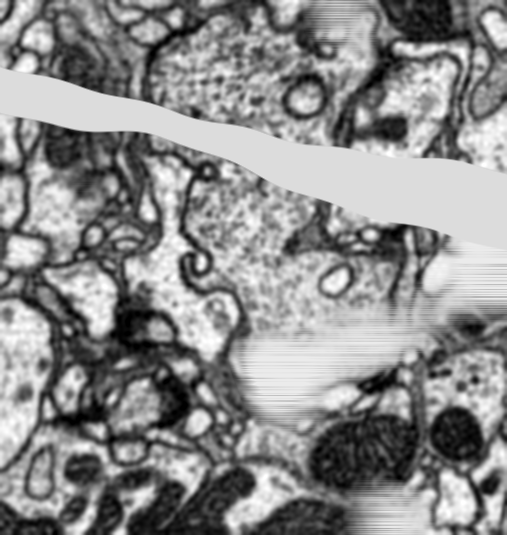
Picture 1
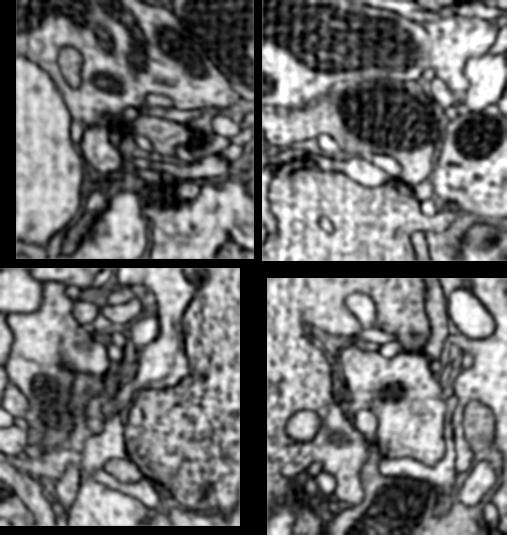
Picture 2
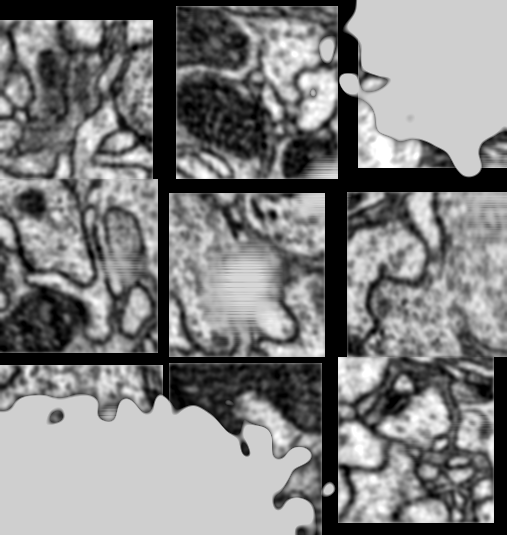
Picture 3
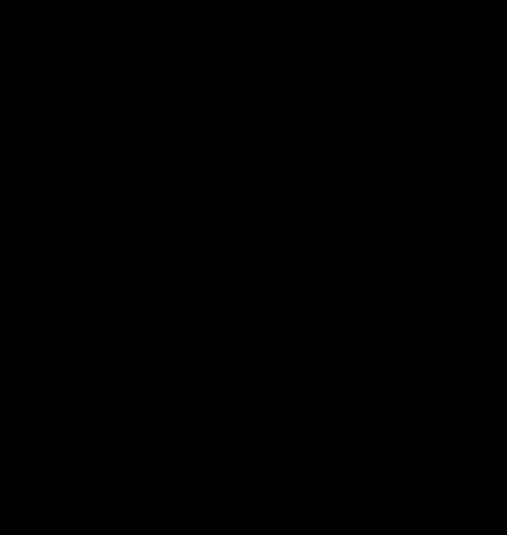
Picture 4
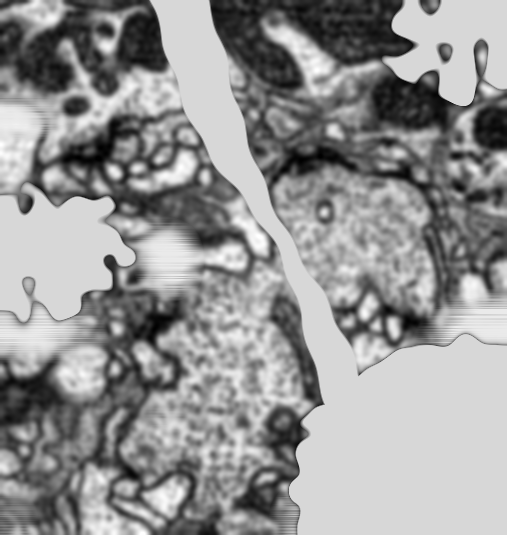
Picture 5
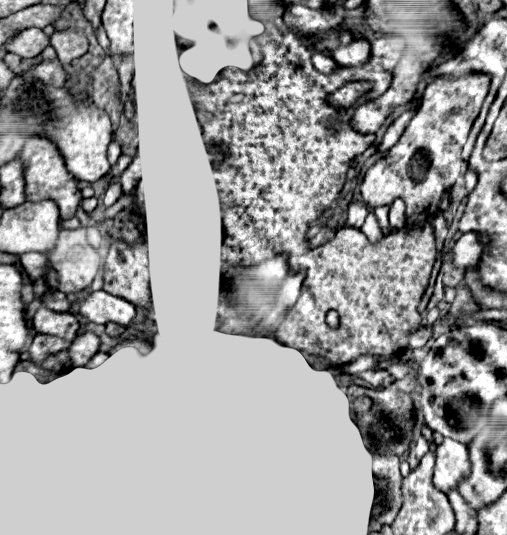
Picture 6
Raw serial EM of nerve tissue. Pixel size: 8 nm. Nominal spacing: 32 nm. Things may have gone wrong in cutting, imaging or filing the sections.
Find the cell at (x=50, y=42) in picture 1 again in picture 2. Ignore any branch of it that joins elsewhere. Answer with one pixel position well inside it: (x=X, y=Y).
(x=10, y=440)

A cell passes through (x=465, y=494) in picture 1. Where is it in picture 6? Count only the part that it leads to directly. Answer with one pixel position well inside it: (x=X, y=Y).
(x=451, y=461)

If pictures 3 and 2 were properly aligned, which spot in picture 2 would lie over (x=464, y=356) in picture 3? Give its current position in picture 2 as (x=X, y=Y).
(x=300, y=341)

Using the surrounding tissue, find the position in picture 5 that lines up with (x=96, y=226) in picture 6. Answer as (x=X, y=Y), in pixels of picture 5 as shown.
(x=100, y=301)

